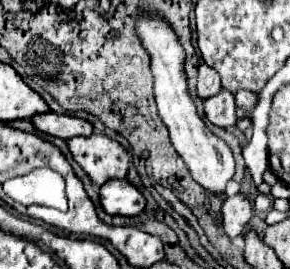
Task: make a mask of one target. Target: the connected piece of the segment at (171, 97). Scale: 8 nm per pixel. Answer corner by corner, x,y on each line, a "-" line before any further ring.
138,17
136,33
142,39
144,49
150,53
150,69
154,73
154,95
158,105
158,115
162,117
164,125
170,133
170,143
174,145
176,153
182,157
184,165
188,167
192,179
208,193
224,193
226,183
234,177
234,157
230,147
216,137
206,123
198,117
192,97
188,95
186,75
184,75
184,49
178,43
176,33
170,25
160,17

